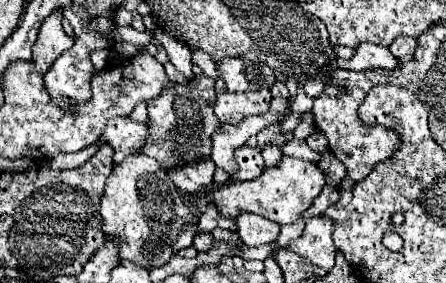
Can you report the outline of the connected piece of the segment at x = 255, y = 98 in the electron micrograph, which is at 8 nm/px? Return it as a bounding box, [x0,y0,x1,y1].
[213,79,271,125]

